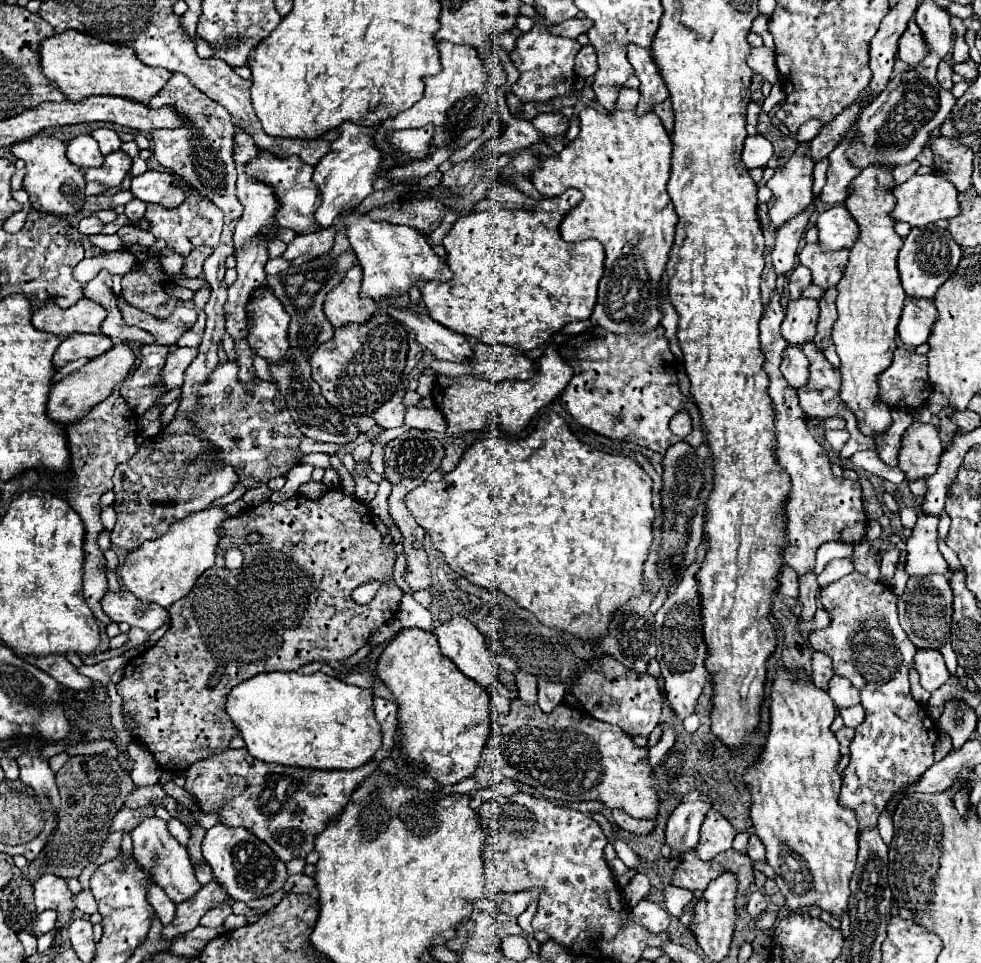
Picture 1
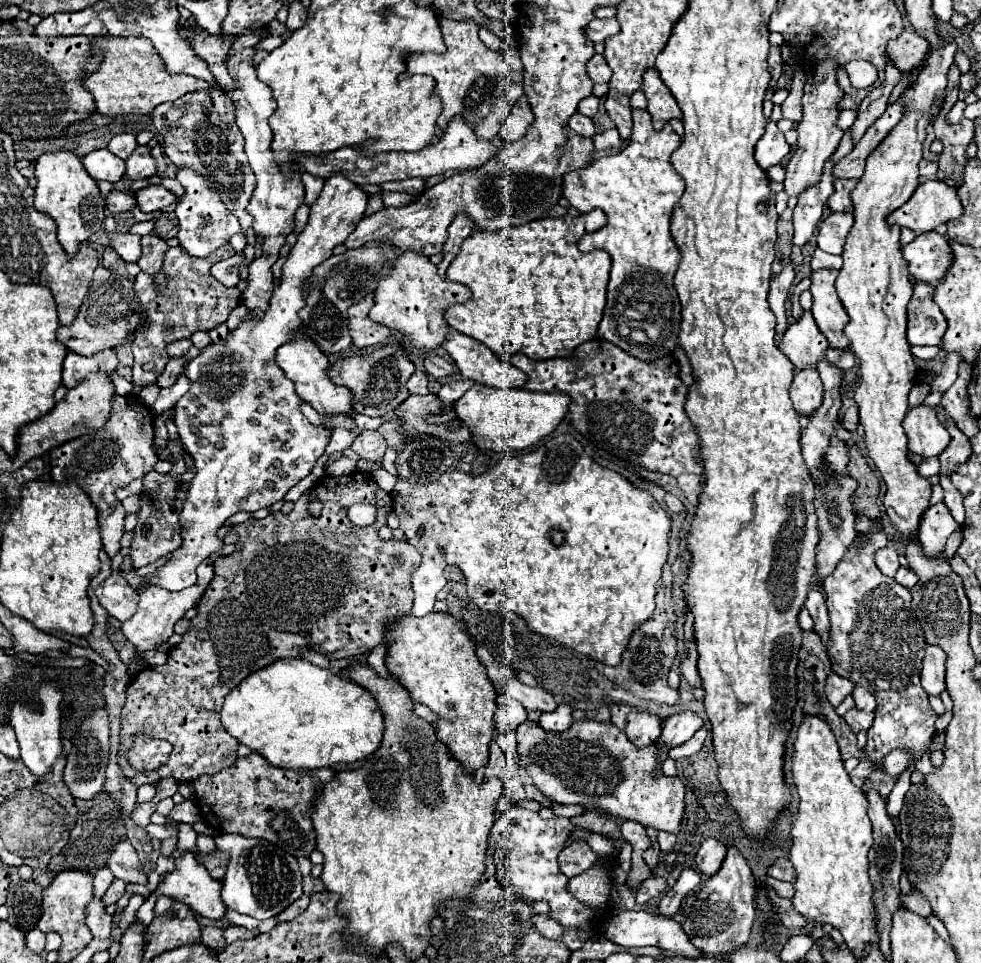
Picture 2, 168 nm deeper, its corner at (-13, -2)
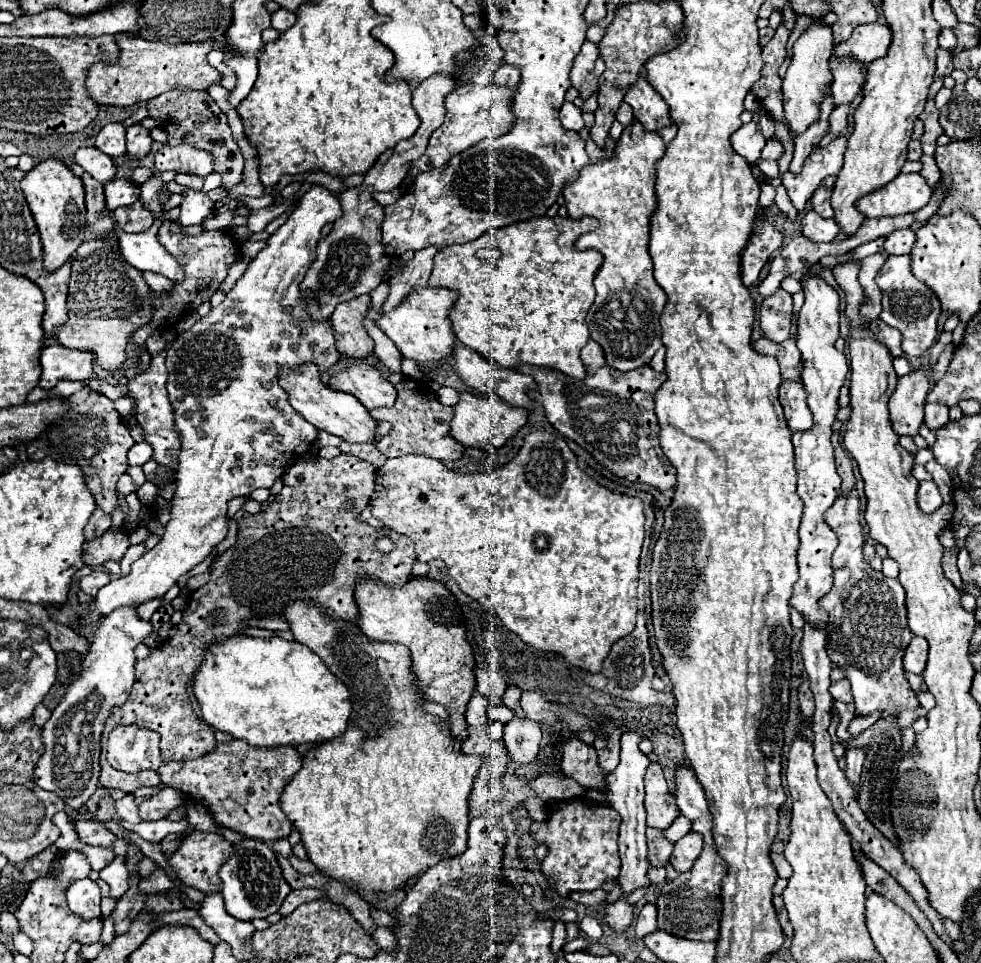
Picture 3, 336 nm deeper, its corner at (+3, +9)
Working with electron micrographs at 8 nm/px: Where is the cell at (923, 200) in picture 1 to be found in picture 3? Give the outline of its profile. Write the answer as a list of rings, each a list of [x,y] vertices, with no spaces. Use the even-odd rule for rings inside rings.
[[[898,174],[892,184],[864,196],[858,210],[868,218],[900,216],[924,208],[932,198],[932,188],[920,174]]]

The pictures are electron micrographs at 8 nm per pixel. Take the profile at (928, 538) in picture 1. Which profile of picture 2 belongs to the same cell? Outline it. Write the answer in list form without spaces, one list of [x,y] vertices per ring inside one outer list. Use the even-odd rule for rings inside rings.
[[[936,503],[936,505],[930,505],[928,511],[922,515],[918,539],[926,553],[936,555],[936,553],[944,551],[946,539],[956,529],[958,529],[958,523],[950,515],[948,507],[944,503]]]

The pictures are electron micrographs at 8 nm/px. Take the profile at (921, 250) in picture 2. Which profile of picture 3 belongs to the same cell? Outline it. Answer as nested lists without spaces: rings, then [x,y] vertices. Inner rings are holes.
[[[902,228],[886,236],[884,250],[888,256],[900,256],[900,254],[910,254],[914,244],[916,244],[916,234],[910,228]]]

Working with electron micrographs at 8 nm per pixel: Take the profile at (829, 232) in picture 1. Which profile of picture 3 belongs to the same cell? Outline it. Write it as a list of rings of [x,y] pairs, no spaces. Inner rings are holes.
[[[814,210],[806,212],[802,218],[802,234],[814,242],[832,242],[838,232],[834,218],[822,218]]]

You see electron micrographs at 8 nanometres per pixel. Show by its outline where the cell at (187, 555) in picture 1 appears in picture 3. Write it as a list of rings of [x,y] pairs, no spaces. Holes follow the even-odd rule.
[[[140,604],[122,606],[100,622],[94,642],[82,662],[82,676],[70,684],[68,692],[52,712],[52,718],[42,728],[46,750],[34,770],[36,782],[40,788],[56,792],[72,808],[82,808],[98,786],[100,734],[104,722],[114,706],[126,702],[134,682],[134,648],[144,642],[154,628],[152,620],[142,620],[138,616],[138,606]]]

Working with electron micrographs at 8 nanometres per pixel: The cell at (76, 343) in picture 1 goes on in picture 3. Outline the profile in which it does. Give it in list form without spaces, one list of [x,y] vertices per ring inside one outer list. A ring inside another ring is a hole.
[[[60,344],[44,346],[40,354],[40,386],[54,388],[58,380],[88,380],[92,376],[94,354],[70,350]]]

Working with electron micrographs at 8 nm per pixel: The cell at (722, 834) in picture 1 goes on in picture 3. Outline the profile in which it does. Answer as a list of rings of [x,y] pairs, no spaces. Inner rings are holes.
[[[690,830],[684,838],[680,838],[674,844],[674,852],[670,856],[670,864],[674,866],[676,872],[688,872],[692,868],[692,864],[696,862],[696,858],[700,856],[702,850],[702,834]]]

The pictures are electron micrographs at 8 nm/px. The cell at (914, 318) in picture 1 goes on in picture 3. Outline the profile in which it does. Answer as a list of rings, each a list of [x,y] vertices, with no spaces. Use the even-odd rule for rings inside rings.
[[[910,256],[888,258],[876,276],[876,284],[882,290],[882,312],[880,318],[902,332],[902,350],[908,358],[922,356],[936,342],[936,320],[940,316],[940,302],[932,290],[928,290],[922,282],[912,276]]]

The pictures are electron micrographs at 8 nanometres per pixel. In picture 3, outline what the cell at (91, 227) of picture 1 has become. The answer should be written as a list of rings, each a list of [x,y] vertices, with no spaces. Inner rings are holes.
[[[156,220],[150,230],[140,232],[140,234],[120,232],[118,248],[120,248],[120,254],[124,256],[124,260],[128,264],[132,264],[134,268],[152,270],[152,272],[158,272],[176,282],[180,278],[184,278],[184,274],[182,274],[180,266],[176,264],[176,260],[156,240],[156,232],[158,232],[160,224],[162,222]]]

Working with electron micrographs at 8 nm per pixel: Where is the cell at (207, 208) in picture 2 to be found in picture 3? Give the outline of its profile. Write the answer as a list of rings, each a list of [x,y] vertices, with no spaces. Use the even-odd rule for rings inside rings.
[[[162,146],[156,152],[156,168],[206,178],[212,172],[212,156],[192,146]]]

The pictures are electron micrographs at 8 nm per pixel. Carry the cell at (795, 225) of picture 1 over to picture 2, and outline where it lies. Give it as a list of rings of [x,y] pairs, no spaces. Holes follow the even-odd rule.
[[[828,159],[824,163],[824,173],[820,185],[812,185],[798,197],[798,205],[794,207],[794,245],[802,247],[814,233],[822,211],[826,207],[828,197],[834,193],[834,179],[832,179],[834,163]]]

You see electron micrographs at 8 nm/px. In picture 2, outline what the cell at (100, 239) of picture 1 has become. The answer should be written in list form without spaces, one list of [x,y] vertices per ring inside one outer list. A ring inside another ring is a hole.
[[[222,245],[214,253],[206,257],[190,257],[184,253],[182,247],[170,247],[166,251],[166,285],[167,288],[162,291],[162,295],[153,296],[153,289],[149,284],[147,276],[137,276],[134,282],[134,291],[140,300],[140,307],[148,308],[148,321],[152,327],[140,327],[134,333],[132,341],[132,353],[134,353],[134,373],[132,373],[132,395],[140,393],[144,385],[156,383],[158,375],[164,371],[164,365],[168,363],[168,353],[166,345],[176,341],[176,339],[190,339],[192,333],[196,331],[210,331],[212,327],[224,323],[230,315],[230,311],[240,303],[240,291],[236,287],[224,287],[220,281],[216,281],[210,275],[210,267],[222,259],[228,259],[236,255],[232,245]],[[154,361],[156,371],[146,373],[142,367],[144,363]]]

